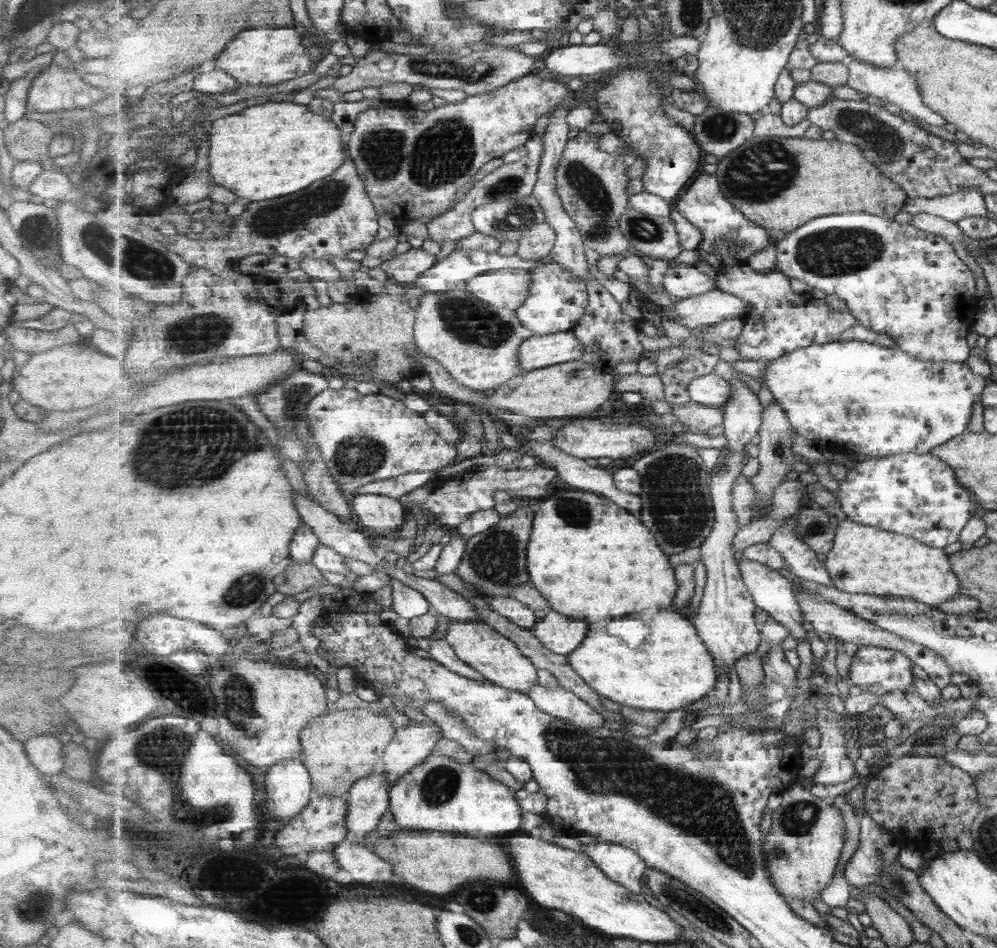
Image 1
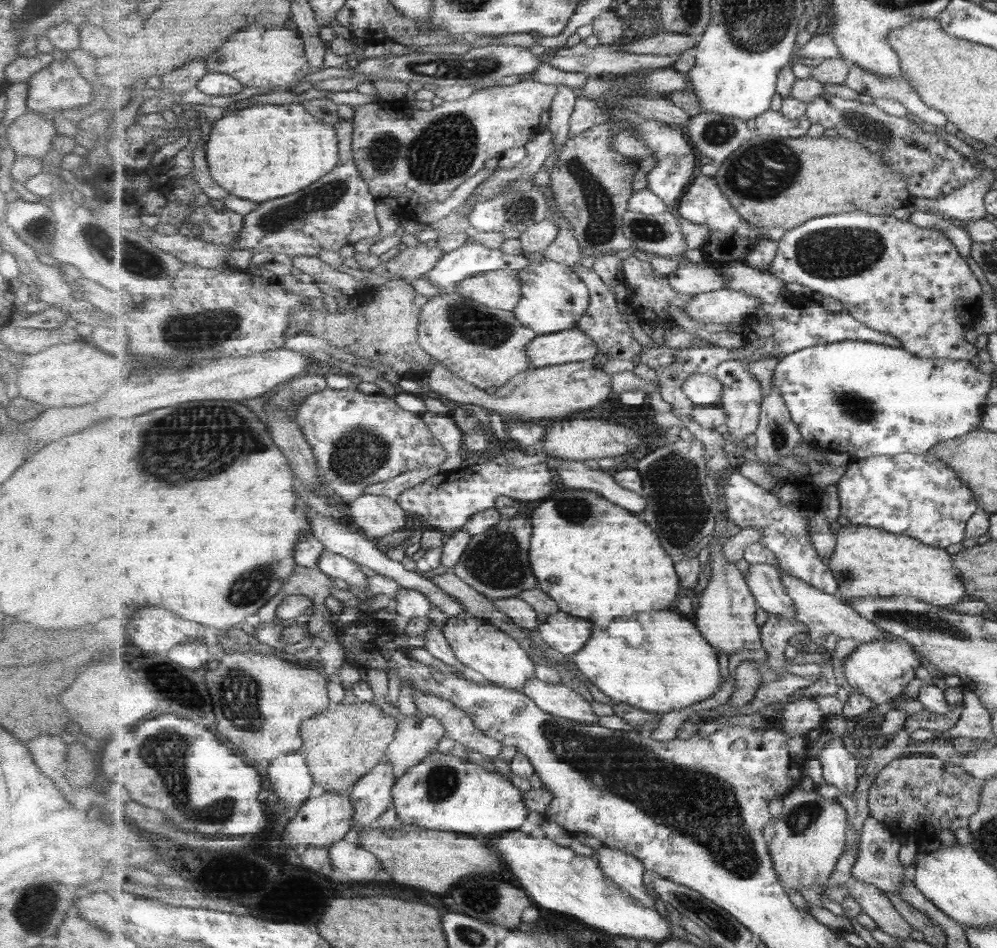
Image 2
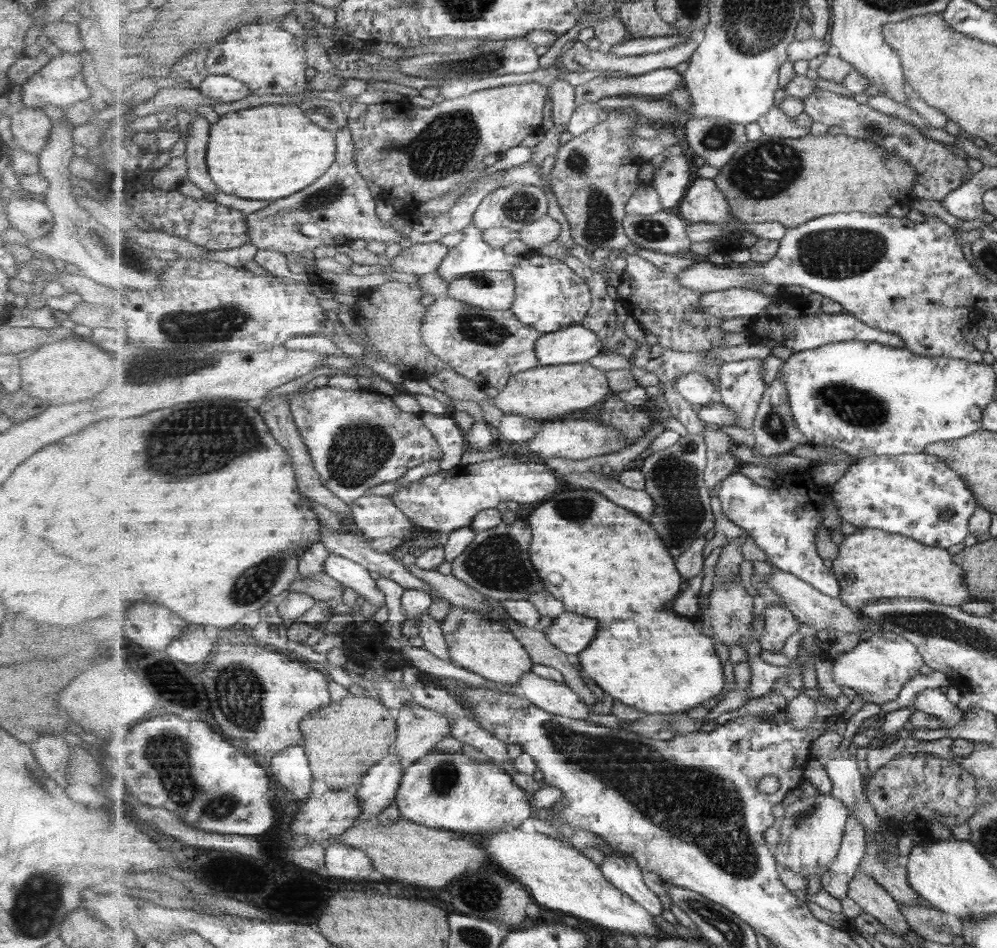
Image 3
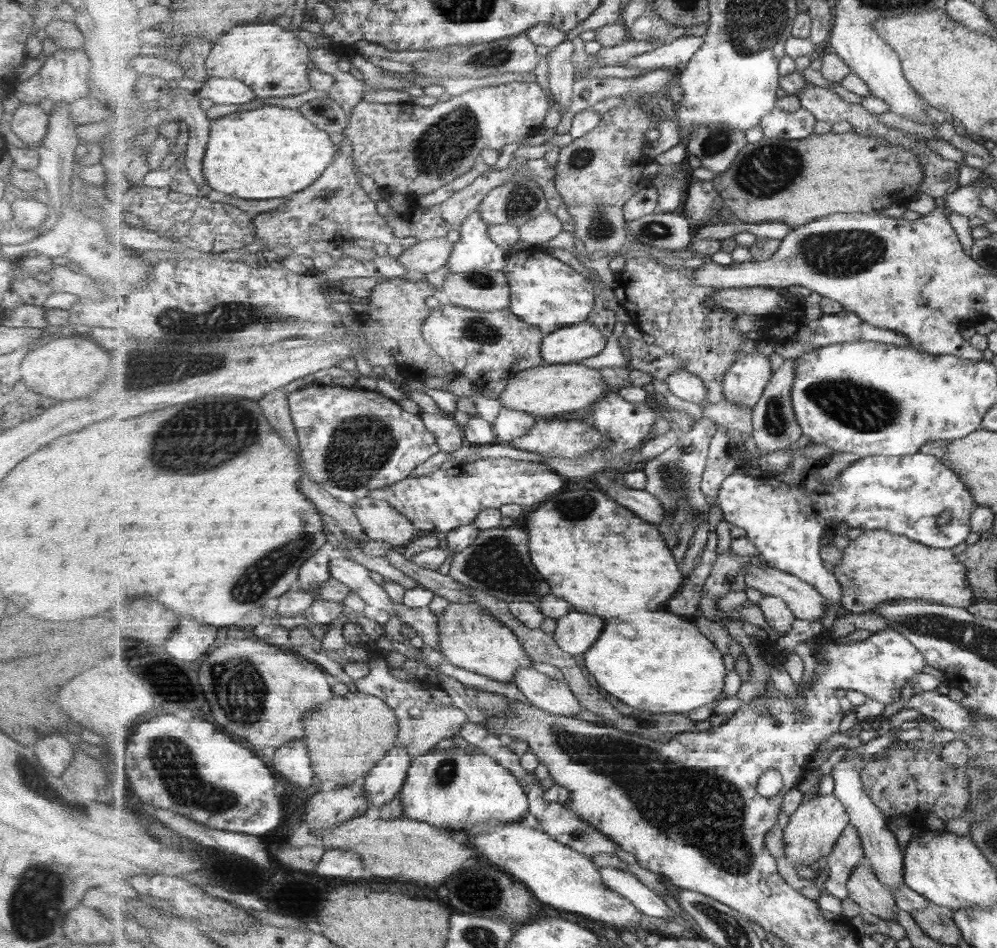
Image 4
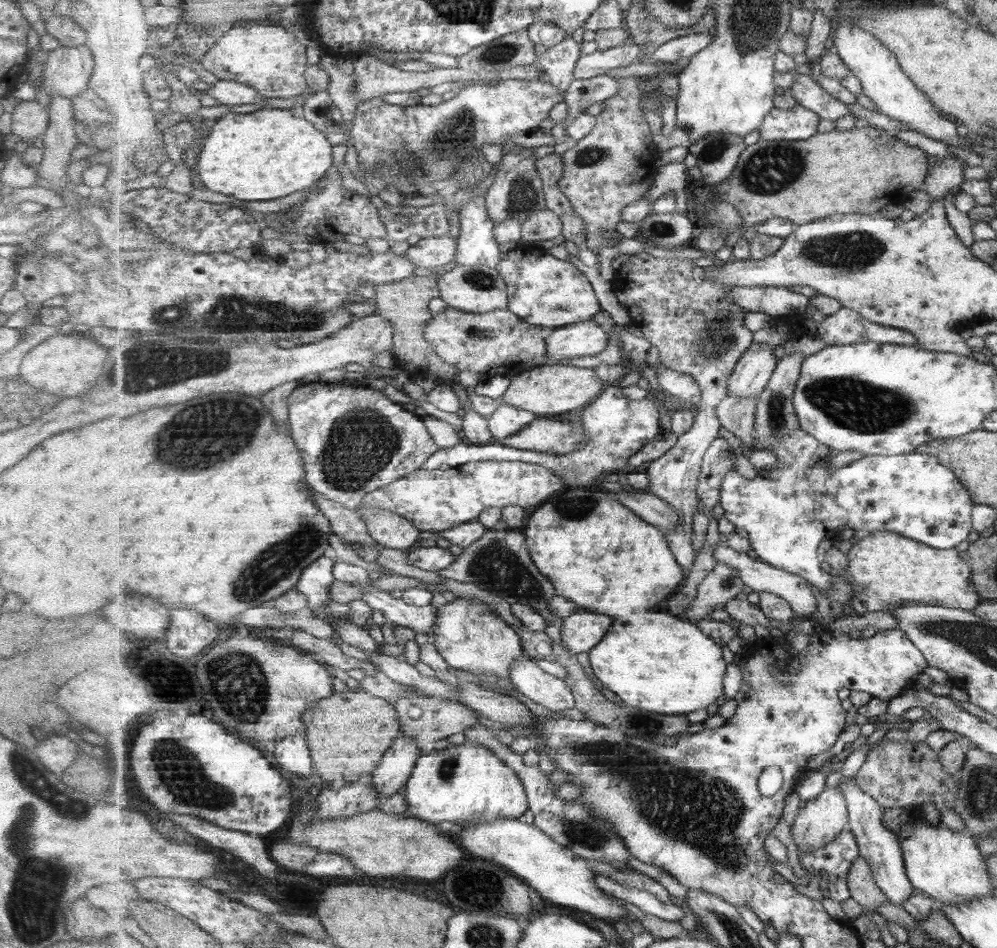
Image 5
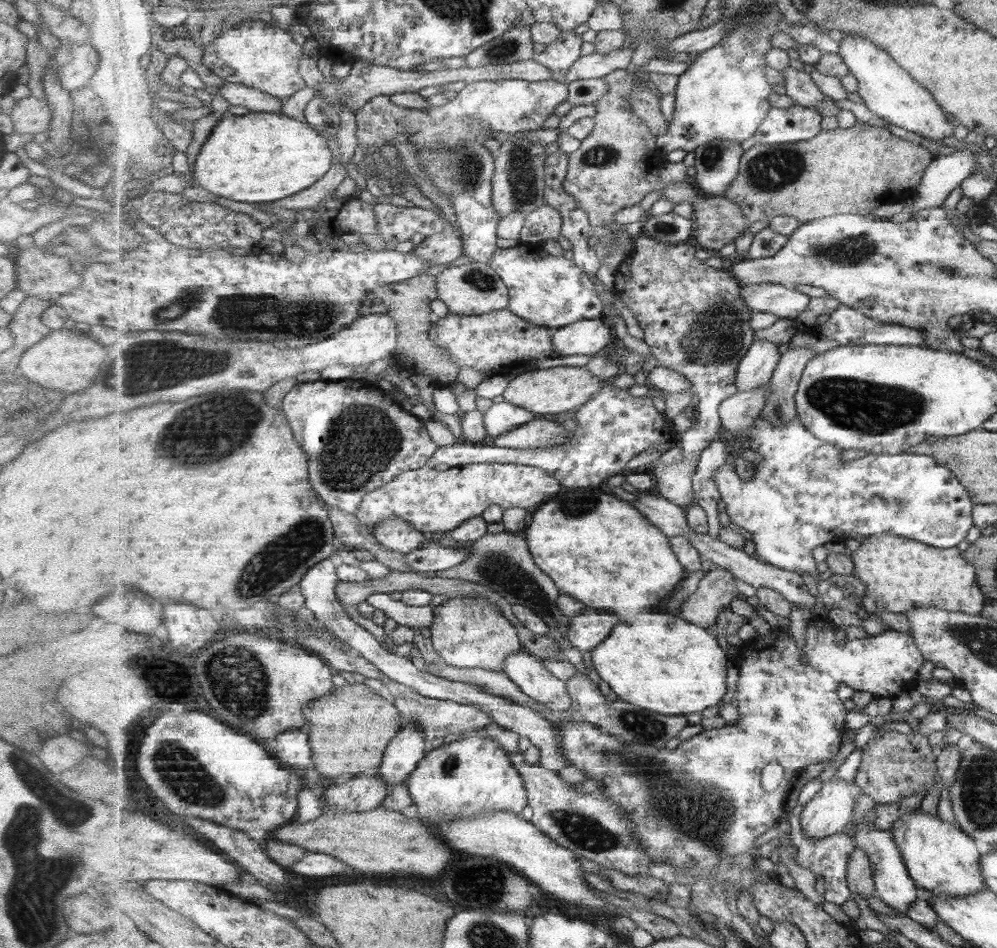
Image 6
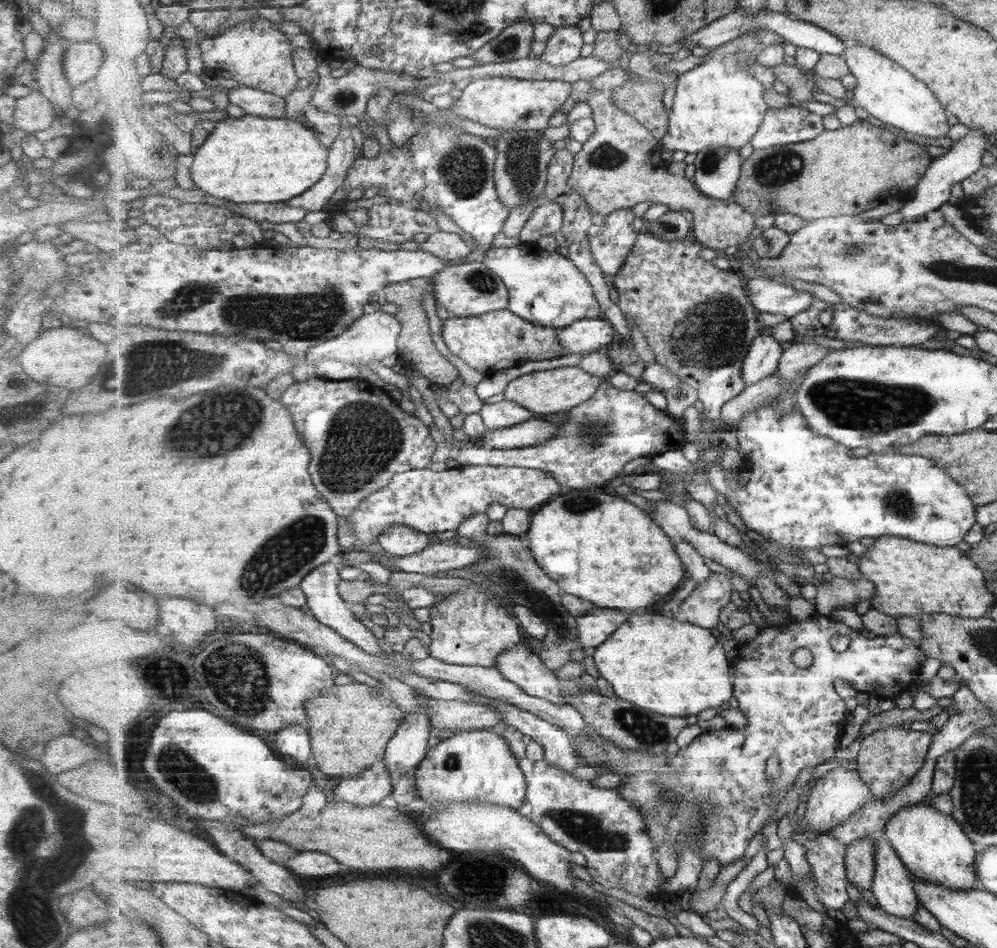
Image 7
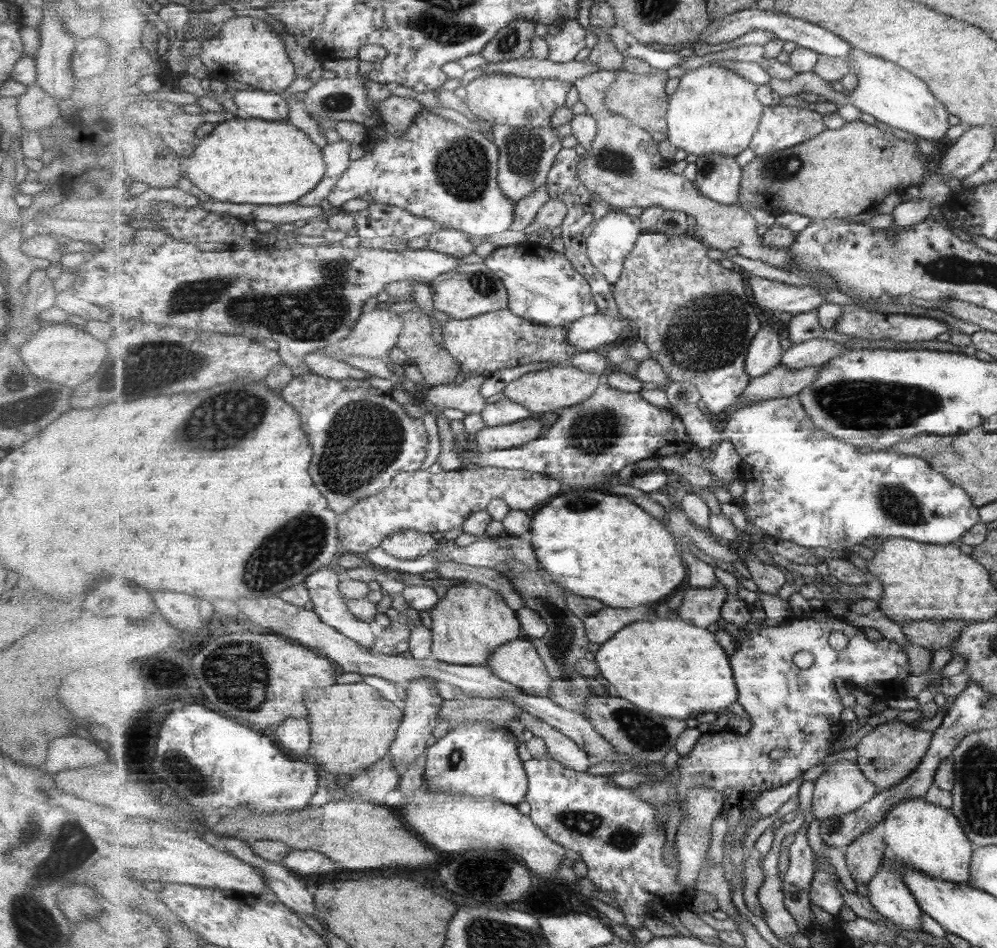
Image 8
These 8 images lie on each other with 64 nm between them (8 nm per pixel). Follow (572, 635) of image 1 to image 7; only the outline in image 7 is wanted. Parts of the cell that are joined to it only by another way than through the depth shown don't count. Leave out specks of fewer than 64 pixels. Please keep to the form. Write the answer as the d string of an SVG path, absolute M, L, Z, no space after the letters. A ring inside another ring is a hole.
M593 608L589 614L578 617L579 641L583 648L601 646L609 640L614 632L618 631L625 622L629 622L633 614L625 614L619 610L607 610L607 608Z

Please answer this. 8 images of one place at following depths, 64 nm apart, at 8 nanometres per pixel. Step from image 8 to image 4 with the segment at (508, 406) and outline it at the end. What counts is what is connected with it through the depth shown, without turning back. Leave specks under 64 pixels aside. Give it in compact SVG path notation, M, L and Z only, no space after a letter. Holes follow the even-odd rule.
M501 408L498 417L492 422L497 442L509 444L512 440L525 436L529 430L534 429L536 420L533 414Z

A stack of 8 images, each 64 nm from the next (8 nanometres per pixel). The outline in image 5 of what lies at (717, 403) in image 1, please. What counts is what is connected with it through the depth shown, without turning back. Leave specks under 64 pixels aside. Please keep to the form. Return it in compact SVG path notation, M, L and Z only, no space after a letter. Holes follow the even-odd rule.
M665 367L656 374L656 378L663 391L682 400L691 409L695 409L702 400L699 382L689 374Z

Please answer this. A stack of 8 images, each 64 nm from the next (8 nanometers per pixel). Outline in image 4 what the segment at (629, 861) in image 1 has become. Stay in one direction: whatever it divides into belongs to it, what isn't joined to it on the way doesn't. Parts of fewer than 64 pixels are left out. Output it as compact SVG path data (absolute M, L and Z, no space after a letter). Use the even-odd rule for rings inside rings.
M602 868L600 872L603 884L631 900L641 913L666 920L676 918L675 912L665 904L665 900L651 888L647 888L635 874L617 868Z

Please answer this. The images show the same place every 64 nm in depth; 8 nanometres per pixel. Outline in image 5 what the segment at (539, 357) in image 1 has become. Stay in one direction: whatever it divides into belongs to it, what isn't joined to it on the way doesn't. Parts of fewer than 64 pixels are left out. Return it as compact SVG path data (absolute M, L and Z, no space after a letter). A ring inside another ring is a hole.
M595 320L553 329L547 337L548 362L554 364L563 358L597 356L609 346L610 334Z

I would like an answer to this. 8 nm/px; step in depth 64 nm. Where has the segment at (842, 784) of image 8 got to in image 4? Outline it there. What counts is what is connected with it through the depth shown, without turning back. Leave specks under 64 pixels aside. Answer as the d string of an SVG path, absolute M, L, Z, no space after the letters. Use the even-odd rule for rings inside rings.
M834 792L828 795L815 794L807 798L797 812L788 818L784 829L783 840L785 847L783 856L792 866L810 866L813 861L825 860L831 851L835 851L841 833L849 826L850 816L846 806Z

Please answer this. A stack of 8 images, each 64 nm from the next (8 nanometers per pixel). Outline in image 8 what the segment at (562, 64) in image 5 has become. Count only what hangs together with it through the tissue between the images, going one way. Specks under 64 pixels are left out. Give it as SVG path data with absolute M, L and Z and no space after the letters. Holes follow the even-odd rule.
M563 17L555 23L548 24L549 30L545 40L550 47L550 58L557 64L573 62L576 57L588 48L586 36L588 29L583 28L577 19Z

